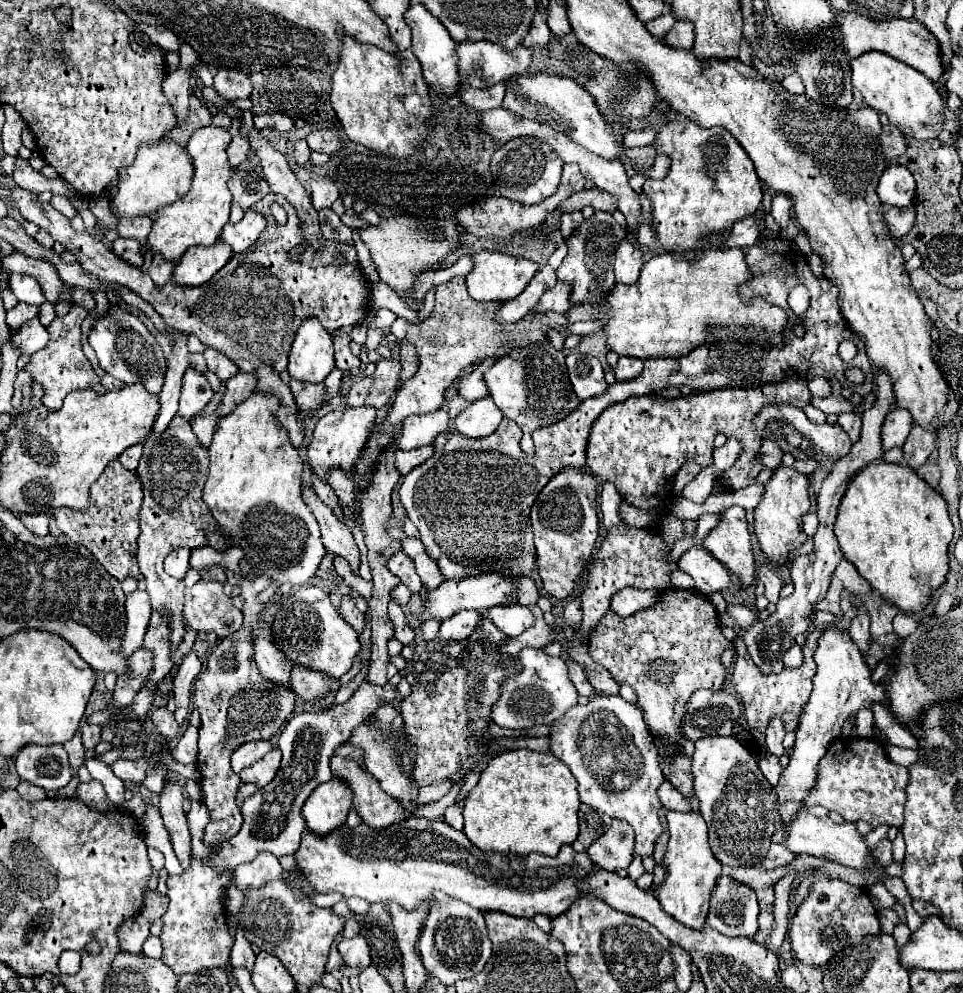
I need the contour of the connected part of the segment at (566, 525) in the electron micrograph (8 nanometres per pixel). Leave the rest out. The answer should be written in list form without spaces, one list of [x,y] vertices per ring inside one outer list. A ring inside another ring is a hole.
[[[566,468],[554,474],[550,482],[538,494],[532,506],[532,526],[534,526],[534,546],[536,546],[536,566],[542,578],[544,592],[552,598],[566,600],[574,594],[584,566],[598,538],[598,484],[596,478],[586,468]]]

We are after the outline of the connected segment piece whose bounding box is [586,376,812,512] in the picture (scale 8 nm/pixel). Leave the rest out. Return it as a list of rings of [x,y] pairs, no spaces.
[[[792,376],[780,384],[760,386],[760,388],[726,388],[712,392],[692,392],[690,396],[680,398],[656,398],[656,396],[634,396],[626,402],[606,408],[592,426],[586,466],[594,476],[600,476],[602,482],[616,484],[620,496],[644,510],[670,510],[670,500],[674,494],[662,492],[662,482],[672,482],[676,472],[688,462],[694,460],[700,468],[710,466],[712,462],[712,442],[718,432],[730,434],[744,444],[738,462],[732,470],[722,474],[720,484],[726,492],[734,492],[750,486],[760,470],[764,468],[758,460],[762,438],[754,430],[754,416],[768,404],[790,404],[804,408],[810,404],[810,390],[802,378]]]

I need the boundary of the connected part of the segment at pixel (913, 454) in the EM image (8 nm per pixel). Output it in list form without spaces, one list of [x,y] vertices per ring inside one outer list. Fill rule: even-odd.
[[[914,424],[906,442],[904,442],[902,452],[904,452],[908,466],[912,470],[918,470],[928,460],[928,456],[932,454],[934,448],[936,448],[936,432],[924,430]]]

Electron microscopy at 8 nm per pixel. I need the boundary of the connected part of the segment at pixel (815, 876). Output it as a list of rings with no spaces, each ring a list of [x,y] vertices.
[[[822,868],[812,872],[812,886],[808,898],[798,906],[792,922],[790,922],[790,946],[798,962],[806,966],[824,966],[844,950],[846,946],[862,942],[866,934],[878,934],[878,910],[872,902],[872,896],[862,886],[852,886],[840,878],[832,878]]]

